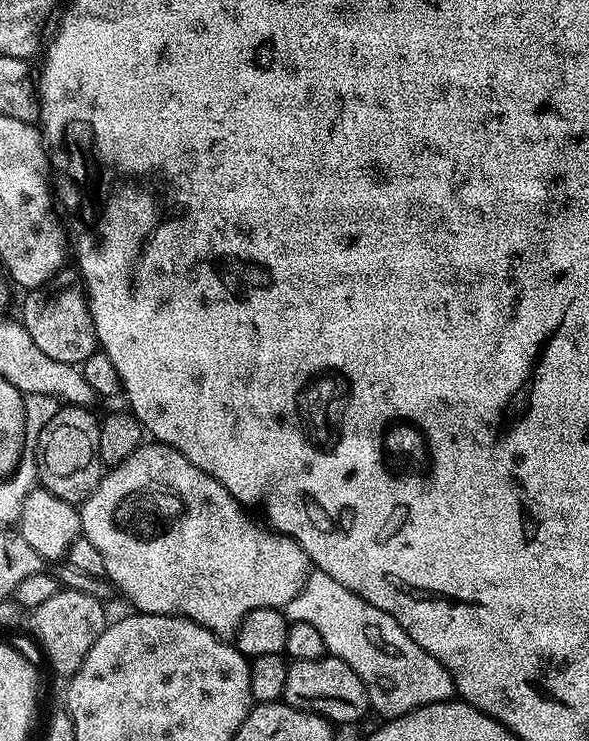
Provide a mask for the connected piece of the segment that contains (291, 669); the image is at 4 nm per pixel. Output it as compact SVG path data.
M325 654L317 660L293 660L289 663L286 674L286 690L282 697L283 703L292 708L300 708L304 712L313 712L323 716L333 725L352 724L369 711L368 695L364 689L362 678L346 666L336 656Z

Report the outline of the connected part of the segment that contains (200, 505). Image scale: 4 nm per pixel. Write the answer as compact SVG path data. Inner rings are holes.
M141 444L138 450L134 450L134 454L130 454L130 458L126 458L126 462L103 473L100 484L79 505L79 510L83 539L94 542L94 547L100 551L106 562L107 579L133 609L159 616L184 616L221 638L231 637L250 610L283 610L290 598L294 598L294 594L302 590L310 571L308 555L304 553L302 546L298 546L298 542L275 530L266 532L258 528L244 514L245 509L240 501L232 497L230 490L226 490L222 482L198 470L198 466L190 462L190 458L186 458L169 444ZM140 484L147 484L150 489L155 486L157 489L175 493L183 504L179 517L167 525L169 528L161 536L148 534L148 544L140 544L140 540L124 536L124 532L120 532L120 528L112 524L112 508L116 508L116 500L120 500L124 492L132 498L132 488L140 488Z

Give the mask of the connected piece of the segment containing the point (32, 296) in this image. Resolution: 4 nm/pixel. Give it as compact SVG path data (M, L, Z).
M53 278L43 287L31 289L24 300L24 309L18 313L26 334L34 338L38 350L54 358L54 362L79 365L92 352L97 351L96 334L86 307L86 296L81 285L67 284L61 278Z

